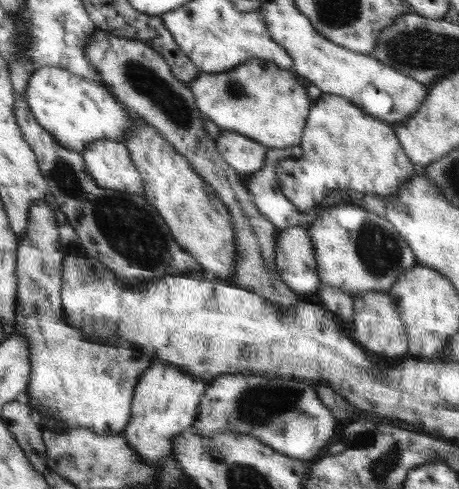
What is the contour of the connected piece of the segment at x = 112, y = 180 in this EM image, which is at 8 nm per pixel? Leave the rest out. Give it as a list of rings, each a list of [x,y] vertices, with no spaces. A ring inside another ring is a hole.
[[[102,139],[90,143],[82,155],[87,171],[100,187],[128,191],[138,198],[144,194],[142,176],[124,143]]]

